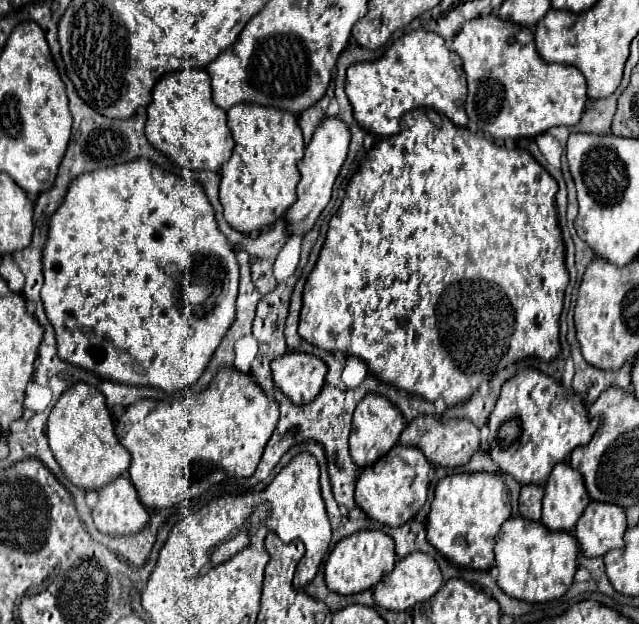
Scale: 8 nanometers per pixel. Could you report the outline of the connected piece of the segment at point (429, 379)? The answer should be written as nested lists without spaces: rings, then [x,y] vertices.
[[[422,107],[408,111],[402,117],[400,131],[382,139],[368,151],[366,159],[360,163],[358,173],[346,187],[346,195],[338,213],[328,223],[326,241],[308,277],[308,283],[304,285],[304,305],[298,323],[300,337],[324,351],[360,357],[368,365],[370,373],[374,373],[380,381],[394,383],[410,395],[420,395],[430,403],[442,399],[450,407],[468,401],[482,381],[490,381],[492,375],[502,371],[508,363],[524,357],[538,357],[544,361],[556,359],[560,353],[558,319],[562,313],[564,289],[568,285],[564,243],[554,207],[556,191],[556,181],[534,161],[528,151],[508,151],[506,147],[498,147],[484,135],[472,133],[466,127],[456,127],[450,119],[432,109]]]

